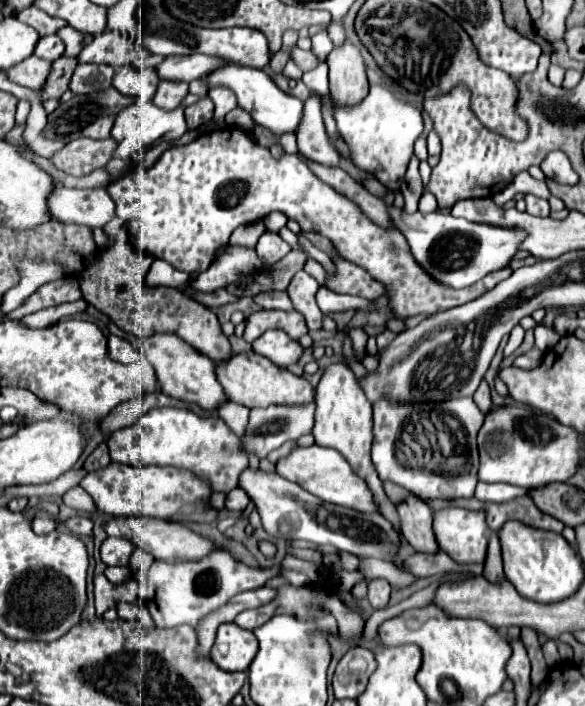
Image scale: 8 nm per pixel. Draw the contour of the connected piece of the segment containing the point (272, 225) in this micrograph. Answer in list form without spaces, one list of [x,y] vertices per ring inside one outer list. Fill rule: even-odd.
[[[272,212],[263,221],[268,231],[278,233],[281,228],[286,226],[288,218],[281,212]]]

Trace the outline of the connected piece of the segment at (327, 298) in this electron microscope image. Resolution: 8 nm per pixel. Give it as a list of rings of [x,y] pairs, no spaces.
[[[322,286],[318,290],[316,302],[324,314],[344,312],[344,310],[360,310],[360,308],[372,310],[372,300],[362,300],[362,298],[354,298],[354,296],[340,296],[340,294],[328,290],[326,286]]]

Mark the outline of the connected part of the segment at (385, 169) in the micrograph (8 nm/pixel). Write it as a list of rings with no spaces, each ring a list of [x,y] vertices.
[[[324,62],[318,64],[314,70],[306,72],[302,80],[308,88],[318,92],[324,98],[324,102],[328,104],[328,108],[332,110],[334,120],[338,124],[338,132],[344,138],[344,142],[348,144],[348,148],[352,150],[354,164],[358,164],[360,170],[376,174],[376,178],[384,186],[388,186],[392,192],[398,192],[400,182],[406,174],[410,156],[414,152],[414,142],[422,134],[422,128],[424,128],[422,112],[416,106],[396,98],[394,92],[384,84],[370,86],[368,96],[360,104],[336,106],[336,102],[330,96],[328,66]]]

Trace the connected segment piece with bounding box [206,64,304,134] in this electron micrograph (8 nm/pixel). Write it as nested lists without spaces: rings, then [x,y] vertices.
[[[224,66],[224,70],[216,70],[216,74],[210,74],[206,78],[208,86],[228,86],[234,90],[236,98],[238,98],[238,106],[244,108],[246,112],[252,114],[254,122],[264,126],[266,130],[274,132],[274,134],[286,134],[286,132],[296,132],[300,126],[300,118],[304,114],[304,104],[300,98],[286,94],[284,90],[280,90],[276,86],[276,82],[272,80],[270,74],[266,74],[260,68],[250,68],[250,66]]]

